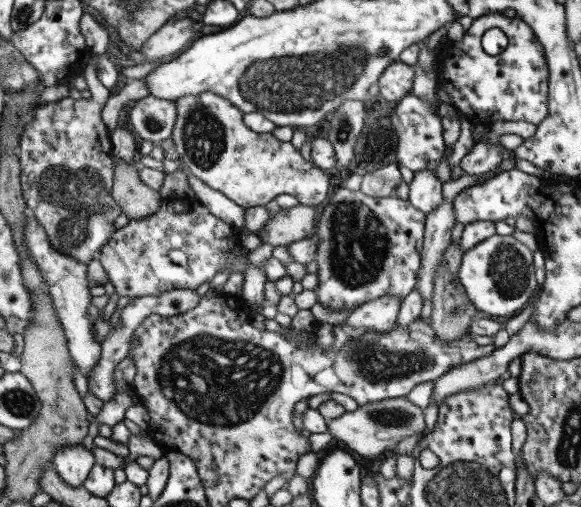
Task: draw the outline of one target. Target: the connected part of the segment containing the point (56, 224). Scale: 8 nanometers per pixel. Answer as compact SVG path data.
M105 54L94 55L93 58L91 58L91 60L86 61L84 63L83 68L79 71L79 73L83 76L87 90L90 93L90 99L87 101L82 98L78 101L75 101L75 99L71 99L68 96L68 97L59 99L59 101L55 101L54 103L43 103L37 106L37 109L35 109L35 113L33 113L33 119L29 121L29 125L27 125L27 127L20 133L20 136L19 136L20 140L17 145L18 146L18 162L20 163L20 173L19 173L20 191L21 191L23 200L25 200L27 210L31 212L33 217L37 220L37 223L39 223L39 225L44 229L45 235L47 236L47 239L49 240L49 243L52 245L53 249L57 250L58 252L61 252L62 254L74 257L77 261L80 261L81 263L84 263L85 265L87 265L89 261L91 261L91 259L97 258L97 255L100 249L103 247L103 245L105 245L105 242L109 241L111 234L115 231L112 221L120 214L120 208L116 205L116 203L110 197L110 192L112 189L112 176L113 176L113 170L114 170L112 166L112 158L111 158L112 147L110 144L110 135L107 132L107 128L103 126L103 122L101 122L101 117L100 117L101 111L103 107L105 106L105 103L108 97L110 96L110 91L107 90L107 88L103 87L101 83L99 83L99 80L97 79L97 76L95 75L95 73L97 72L97 70L95 69L95 59L97 59L97 57L101 57L101 55L105 55Z

